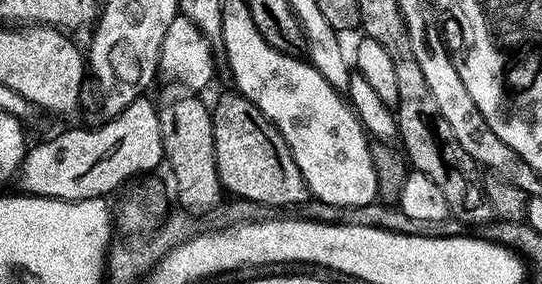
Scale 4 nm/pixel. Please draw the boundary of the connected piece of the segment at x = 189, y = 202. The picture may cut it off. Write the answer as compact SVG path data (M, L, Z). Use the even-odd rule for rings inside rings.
M186 95L161 106L162 151L165 164L174 172L174 185L178 188L177 204L194 215L205 209L214 209L224 197L222 181L218 178L214 154L214 118L201 96Z

